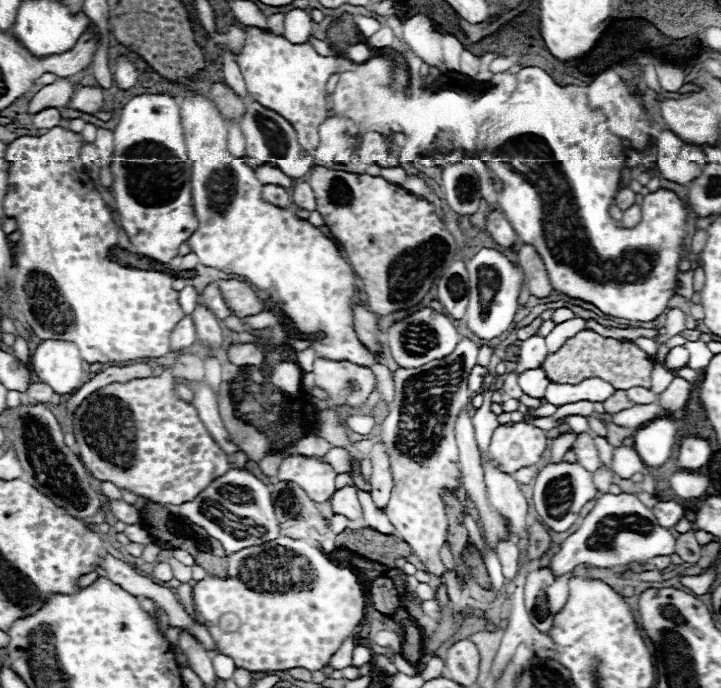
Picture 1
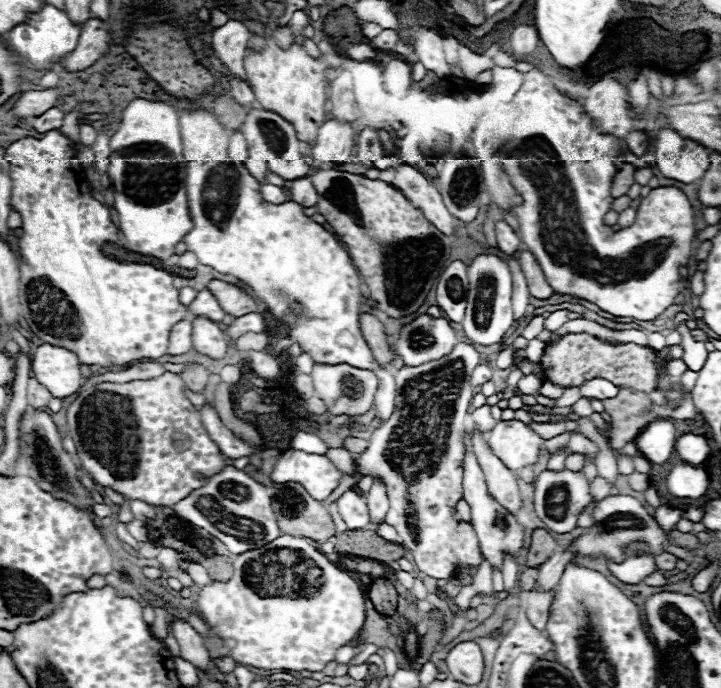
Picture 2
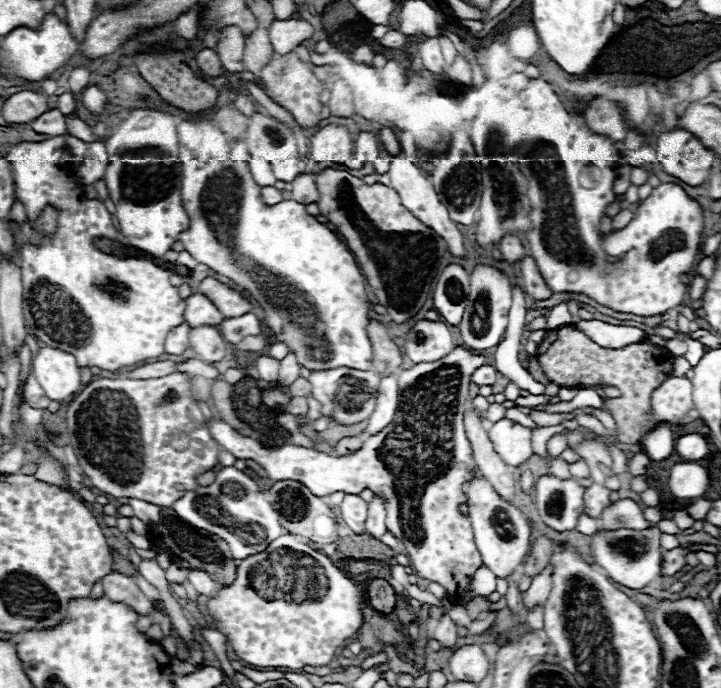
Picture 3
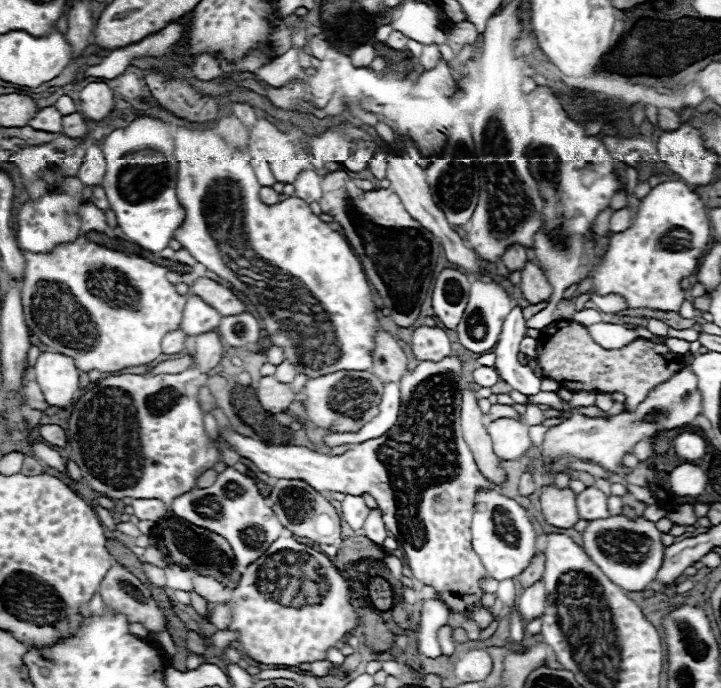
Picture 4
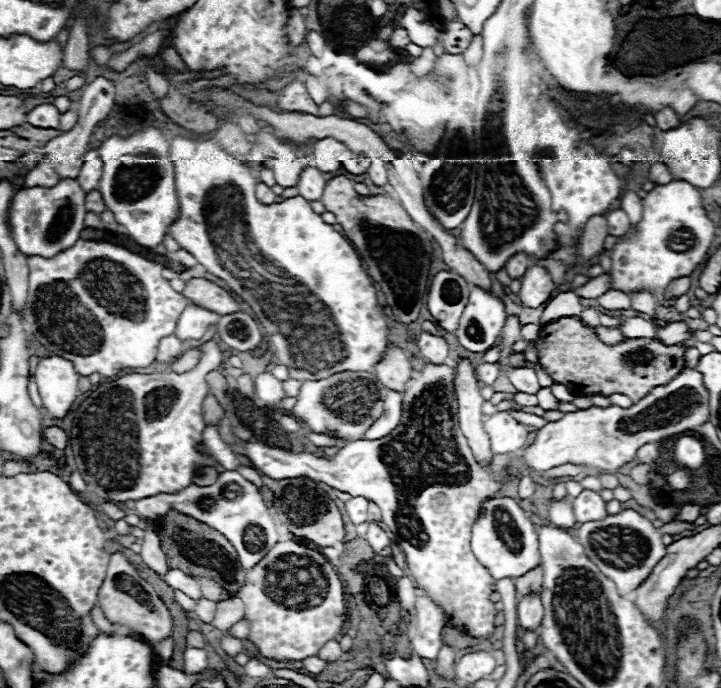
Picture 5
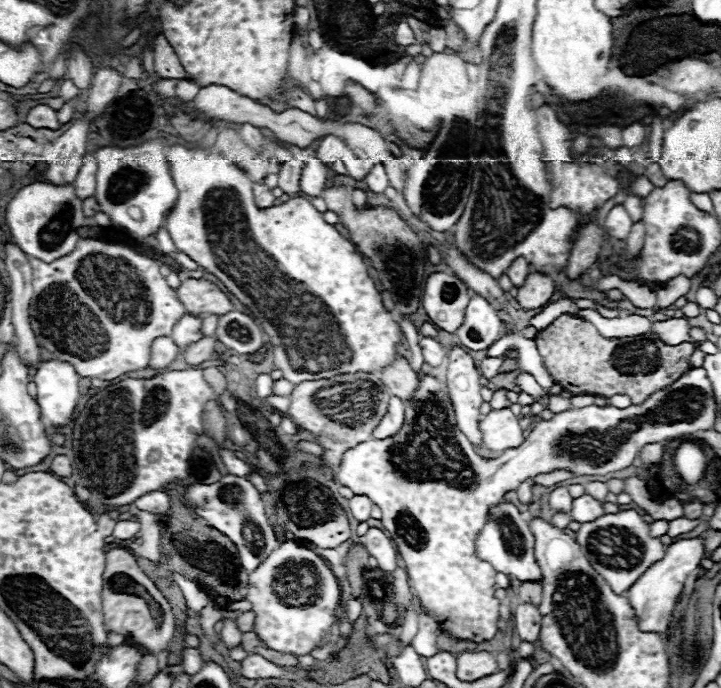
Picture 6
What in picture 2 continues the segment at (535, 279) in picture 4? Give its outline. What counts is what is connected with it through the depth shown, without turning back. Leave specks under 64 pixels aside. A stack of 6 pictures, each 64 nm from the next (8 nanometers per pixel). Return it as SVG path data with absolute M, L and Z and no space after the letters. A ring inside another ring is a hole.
M522 250L520 252L520 266L522 266L522 272L526 276L526 282L528 282L528 290L534 298L550 298L554 292L550 288L550 284L546 282L546 276L536 260L536 256L532 256L532 252L528 250Z

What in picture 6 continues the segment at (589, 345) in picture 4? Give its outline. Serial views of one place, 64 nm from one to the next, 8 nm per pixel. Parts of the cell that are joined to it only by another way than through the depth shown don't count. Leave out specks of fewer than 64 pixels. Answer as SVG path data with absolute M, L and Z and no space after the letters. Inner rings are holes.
M568 314L540 330L536 346L554 382L562 384L570 394L594 394L604 398L626 394L632 404L642 404L654 390L666 388L678 380L690 368L690 354L694 352L692 342L668 346L656 334L638 338L604 338L588 320ZM616 350L620 350L618 360L614 356Z

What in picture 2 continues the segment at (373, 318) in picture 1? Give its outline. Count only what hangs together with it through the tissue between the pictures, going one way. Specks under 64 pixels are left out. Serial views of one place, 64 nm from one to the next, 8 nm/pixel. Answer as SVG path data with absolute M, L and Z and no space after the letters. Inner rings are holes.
M360 312L360 330L362 330L362 336L364 336L366 344L370 346L374 358L380 364L388 364L392 358L396 358L394 352L390 350L388 342L386 342L384 326L382 326L382 322L374 314Z

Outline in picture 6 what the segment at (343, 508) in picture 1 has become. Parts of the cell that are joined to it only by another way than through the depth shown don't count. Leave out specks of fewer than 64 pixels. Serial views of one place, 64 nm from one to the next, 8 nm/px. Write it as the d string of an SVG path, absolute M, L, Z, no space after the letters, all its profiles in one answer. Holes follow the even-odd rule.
M354 496L354 498L348 502L348 506L350 506L352 516L354 516L358 522L364 522L364 520L370 518L370 506L372 506L372 502L370 502L366 496Z

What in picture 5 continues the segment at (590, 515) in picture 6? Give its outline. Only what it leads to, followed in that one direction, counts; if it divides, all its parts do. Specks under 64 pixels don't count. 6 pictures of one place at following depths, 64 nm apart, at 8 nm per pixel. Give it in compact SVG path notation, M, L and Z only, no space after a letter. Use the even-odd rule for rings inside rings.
M584 490L580 496L574 498L574 516L578 522L588 522L588 520L602 520L608 516L606 512L606 502L598 492Z

